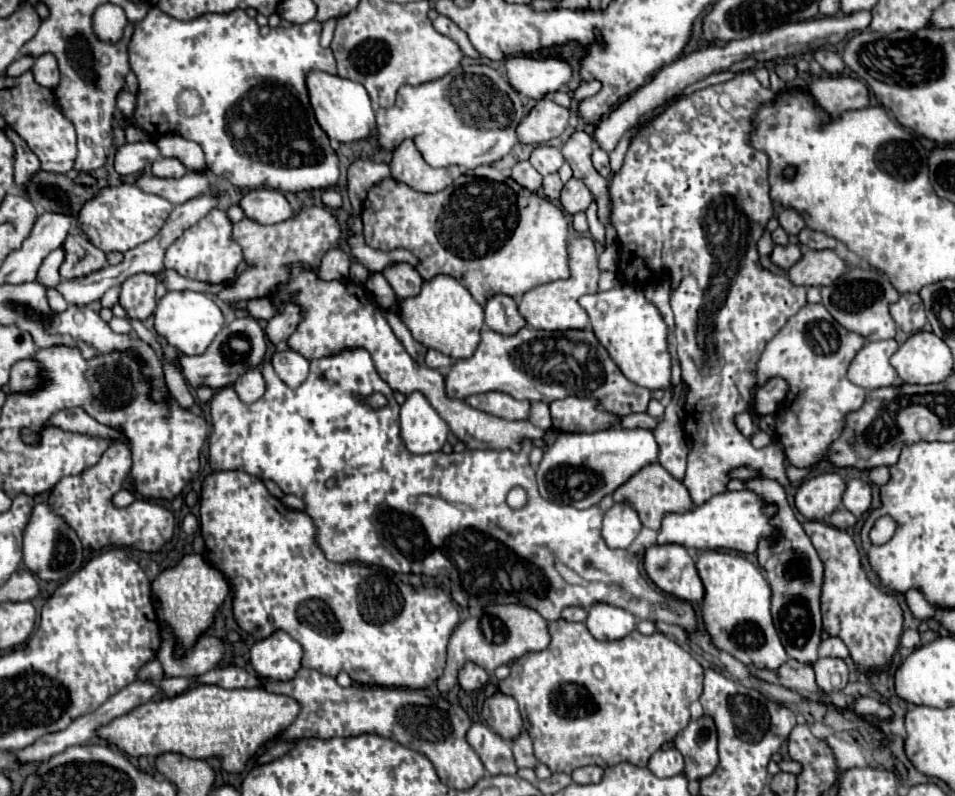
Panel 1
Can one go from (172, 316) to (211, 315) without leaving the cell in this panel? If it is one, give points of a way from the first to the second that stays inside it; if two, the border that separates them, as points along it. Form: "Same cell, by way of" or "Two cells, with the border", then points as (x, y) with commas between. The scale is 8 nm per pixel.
Same cell, by way of (191, 315)

